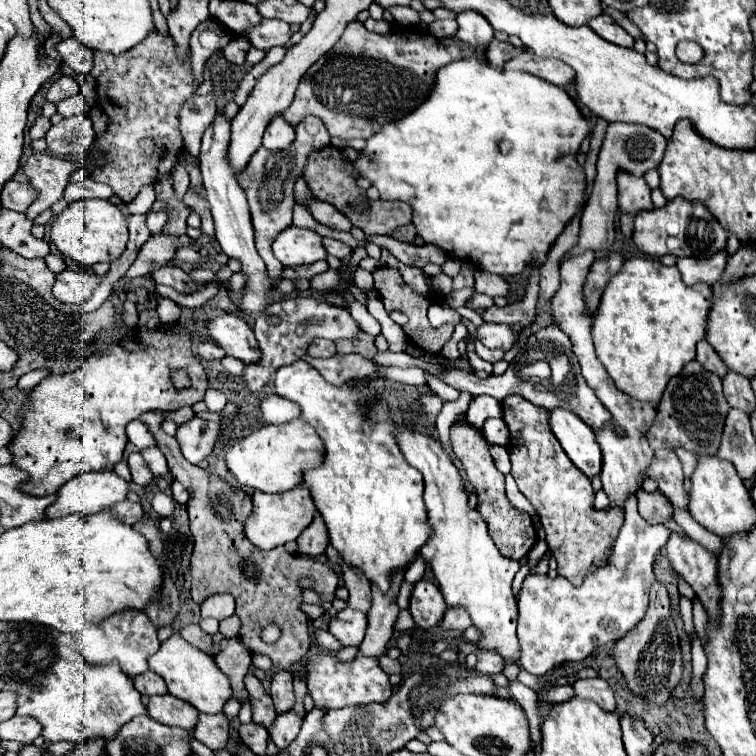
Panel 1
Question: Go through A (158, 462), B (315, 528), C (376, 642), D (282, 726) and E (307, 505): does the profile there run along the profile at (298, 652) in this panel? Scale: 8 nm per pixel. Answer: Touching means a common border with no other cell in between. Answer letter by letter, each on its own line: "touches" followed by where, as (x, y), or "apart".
A: touches (164, 457)
B: touches (309, 555)
C: apart
D: apart
E: touches (248, 536)

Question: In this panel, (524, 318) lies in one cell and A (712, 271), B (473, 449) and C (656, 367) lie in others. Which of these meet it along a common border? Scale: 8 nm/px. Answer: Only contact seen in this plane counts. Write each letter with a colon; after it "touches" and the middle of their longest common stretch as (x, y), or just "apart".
A: apart
B: apart
C: apart

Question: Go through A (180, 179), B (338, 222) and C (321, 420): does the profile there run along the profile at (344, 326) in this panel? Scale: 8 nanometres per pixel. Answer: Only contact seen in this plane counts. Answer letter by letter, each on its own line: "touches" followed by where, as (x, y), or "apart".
A: apart
B: apart
C: touches (287, 364)

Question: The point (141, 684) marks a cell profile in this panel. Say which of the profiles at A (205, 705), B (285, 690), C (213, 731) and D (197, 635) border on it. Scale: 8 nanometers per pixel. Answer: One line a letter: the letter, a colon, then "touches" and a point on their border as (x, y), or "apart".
A: touches (160, 677)
B: apart
C: apart
D: apart

